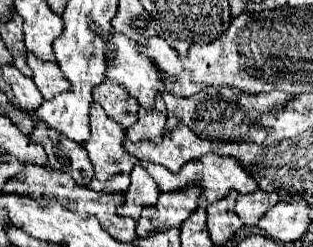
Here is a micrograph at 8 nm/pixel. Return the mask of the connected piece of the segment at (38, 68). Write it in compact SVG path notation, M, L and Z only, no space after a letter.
M28 54L26 62L32 68L32 80L36 82L38 90L42 92L44 98L54 98L56 94L66 92L70 88L66 78L58 70L56 62L44 62L44 60L36 58L34 54Z

